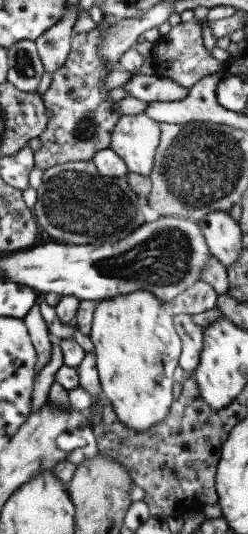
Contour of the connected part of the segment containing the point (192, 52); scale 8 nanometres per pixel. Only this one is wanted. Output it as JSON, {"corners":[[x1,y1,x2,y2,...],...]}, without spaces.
{"corners":[[194,19,187,22,179,22,171,27,166,35,158,37,155,52,152,54,154,75,172,79,175,84,191,88,199,79,219,73,225,69,224,61,215,60,202,45,202,29]]}

